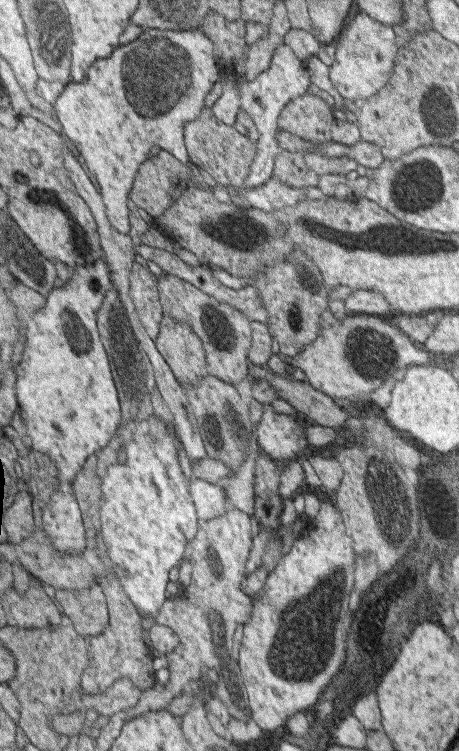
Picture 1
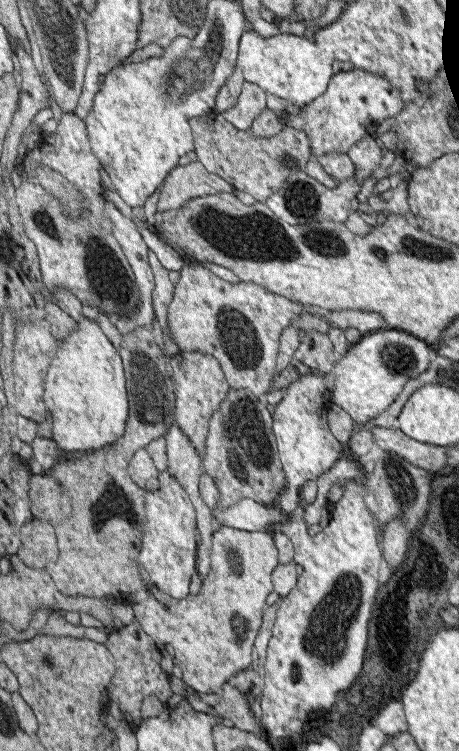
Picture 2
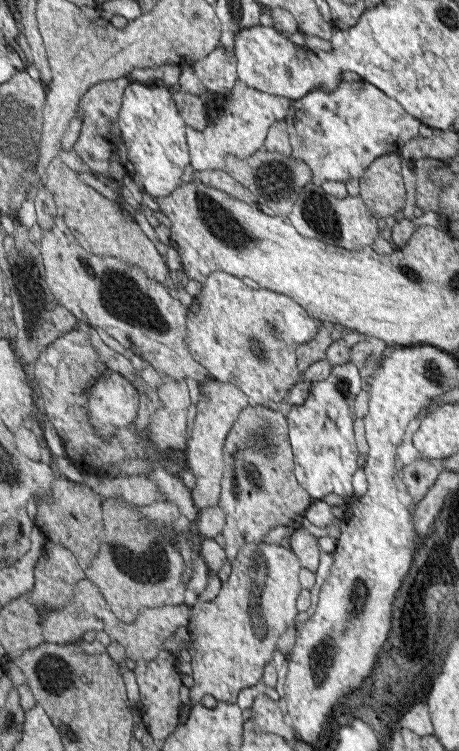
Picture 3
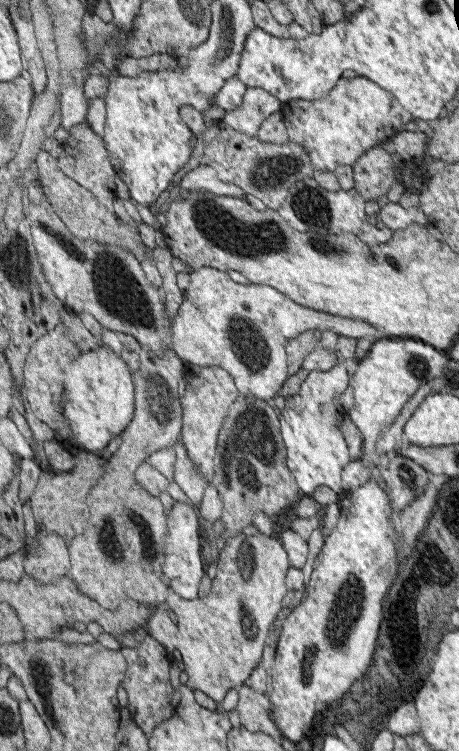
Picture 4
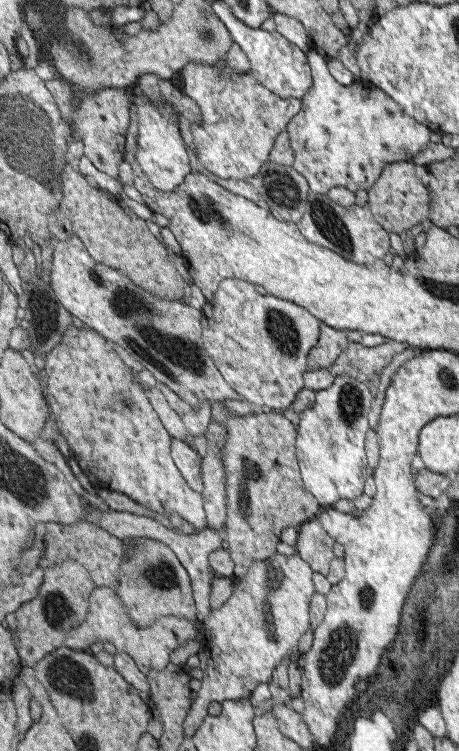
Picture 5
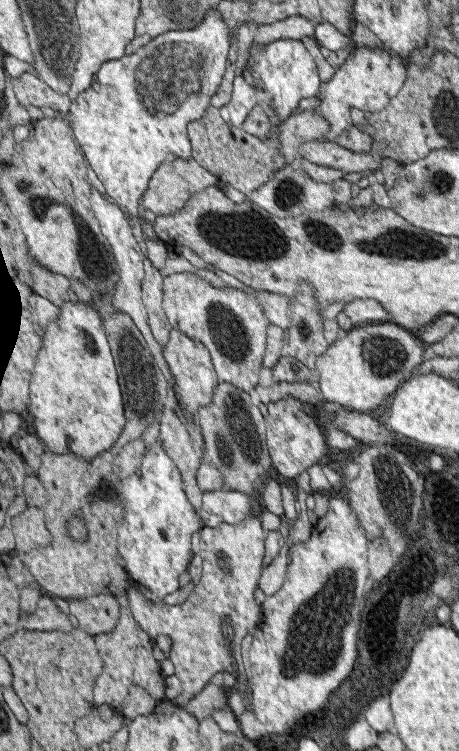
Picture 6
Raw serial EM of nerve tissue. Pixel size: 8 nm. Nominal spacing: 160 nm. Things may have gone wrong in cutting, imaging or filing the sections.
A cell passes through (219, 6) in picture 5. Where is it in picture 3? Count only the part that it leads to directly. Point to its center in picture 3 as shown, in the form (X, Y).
(420, 50)

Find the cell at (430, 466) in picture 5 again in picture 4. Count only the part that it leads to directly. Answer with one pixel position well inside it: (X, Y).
(441, 420)

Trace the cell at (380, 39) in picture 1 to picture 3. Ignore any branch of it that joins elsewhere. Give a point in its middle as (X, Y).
(340, 134)

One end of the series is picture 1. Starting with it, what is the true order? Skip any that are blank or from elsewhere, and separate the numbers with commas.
1, 6, 2, 4, 3, 5

